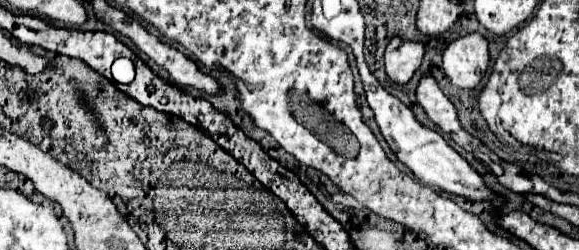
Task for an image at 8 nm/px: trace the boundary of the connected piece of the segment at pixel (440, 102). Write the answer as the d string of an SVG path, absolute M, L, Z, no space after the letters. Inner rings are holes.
M425 74L419 80L417 90L415 90L415 98L417 98L417 104L425 110L427 118L433 124L437 124L445 134L449 134L451 140L457 140L457 144L461 148L465 148L465 140L473 140L477 144L477 148L483 150L483 144L463 130L453 102L443 94L443 90L437 86L437 82L431 74Z

